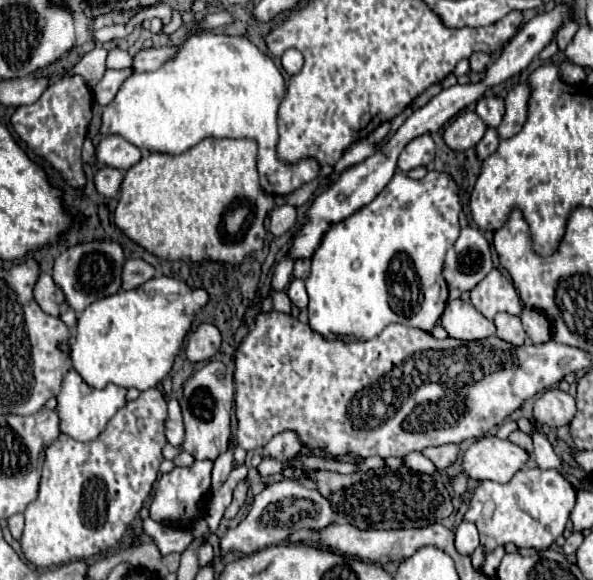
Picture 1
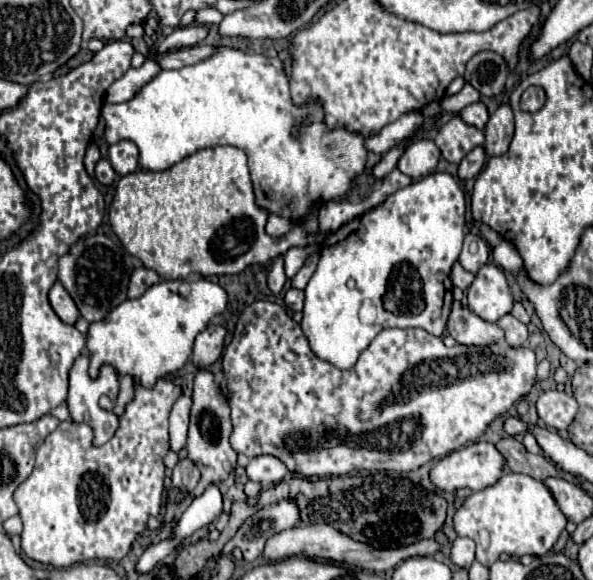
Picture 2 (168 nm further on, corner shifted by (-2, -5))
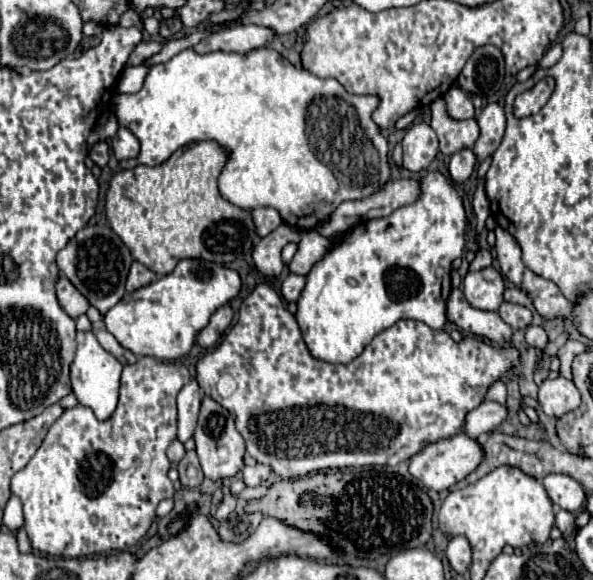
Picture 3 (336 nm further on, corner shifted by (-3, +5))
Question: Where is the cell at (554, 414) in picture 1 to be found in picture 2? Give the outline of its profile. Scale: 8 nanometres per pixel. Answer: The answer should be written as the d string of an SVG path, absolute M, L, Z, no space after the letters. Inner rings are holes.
M549 390L549 392L543 392L539 396L537 412L539 412L539 418L549 428L567 430L575 418L575 414L577 414L577 402L573 396L569 396L565 392Z

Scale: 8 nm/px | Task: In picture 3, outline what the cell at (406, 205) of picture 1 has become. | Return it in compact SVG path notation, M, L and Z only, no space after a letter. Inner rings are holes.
M430 172L420 186L422 196L414 204L402 206L390 216L366 220L354 226L306 276L306 288L298 300L296 320L314 358L330 364L348 364L362 354L364 346L376 334L404 318L426 322L434 330L444 328L446 298L450 294L450 268L452 260L464 252L466 214L460 196L440 172Z

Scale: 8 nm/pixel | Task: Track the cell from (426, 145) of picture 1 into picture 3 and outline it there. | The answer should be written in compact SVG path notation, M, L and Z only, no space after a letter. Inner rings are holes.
M414 122L404 134L402 148L404 148L402 166L410 172L420 172L438 154L436 132L426 122Z

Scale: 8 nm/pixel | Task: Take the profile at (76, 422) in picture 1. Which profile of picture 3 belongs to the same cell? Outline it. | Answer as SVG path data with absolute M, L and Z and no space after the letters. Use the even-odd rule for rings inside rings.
M78 332L76 334L76 358L70 366L70 378L72 378L72 390L82 406L88 406L94 410L98 420L110 418L110 414L116 410L118 404L118 388L120 388L120 372L122 364L106 352L96 336L92 332Z

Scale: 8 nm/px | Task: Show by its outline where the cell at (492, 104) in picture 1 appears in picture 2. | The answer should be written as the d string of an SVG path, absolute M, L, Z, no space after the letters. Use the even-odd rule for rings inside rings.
M475 102L475 104L471 104L471 106L467 106L467 108L463 108L461 110L461 114L459 114L467 124L473 124L473 126L477 126L477 128L485 128L485 124L489 122L489 110L487 110L487 106L483 104L483 102Z

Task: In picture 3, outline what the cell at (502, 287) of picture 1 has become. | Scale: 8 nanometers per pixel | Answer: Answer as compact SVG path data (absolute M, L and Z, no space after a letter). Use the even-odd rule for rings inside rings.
M492 266L478 272L468 272L462 284L466 300L478 310L498 310L498 306L504 302L504 280L502 274Z

